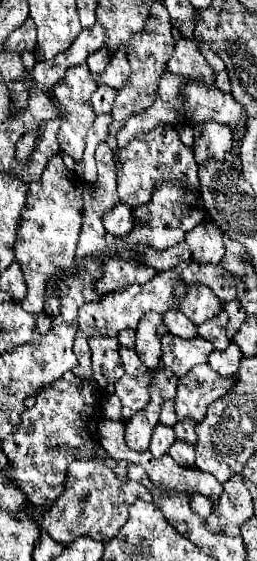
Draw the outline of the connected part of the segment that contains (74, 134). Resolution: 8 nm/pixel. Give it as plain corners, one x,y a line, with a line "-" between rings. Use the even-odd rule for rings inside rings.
77,65
67,69
67,75
63,81
55,83
51,87
51,95
61,111
61,129
59,129
59,145
61,149
71,155
75,161
81,159
83,155
83,143
85,143
85,133
91,127
91,123
95,121
95,113
91,111
91,93
97,89
95,81
91,79
91,71
87,65

